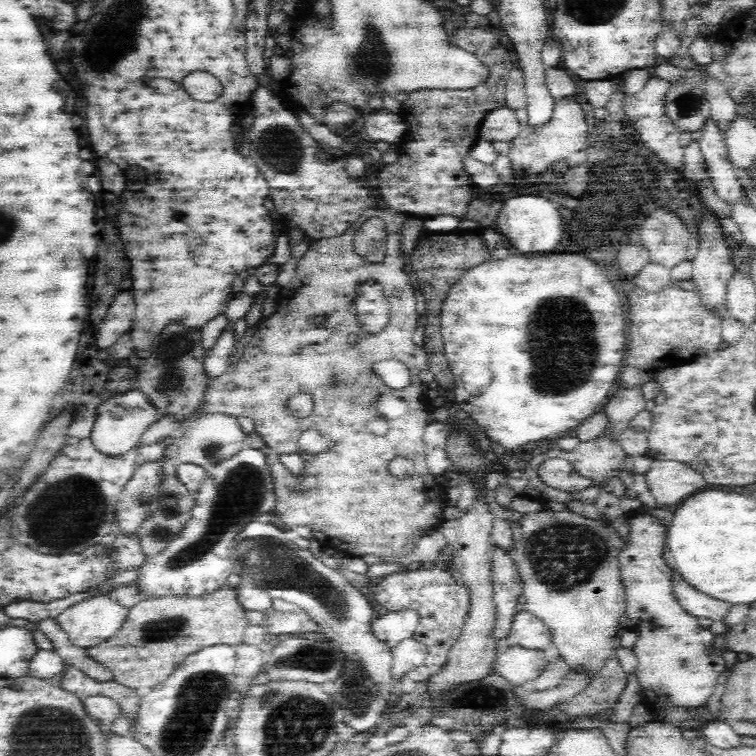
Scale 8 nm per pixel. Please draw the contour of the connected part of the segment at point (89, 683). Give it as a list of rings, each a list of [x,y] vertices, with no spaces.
[[[66,664],[64,676],[60,678],[58,686],[66,692],[76,694],[76,698],[82,700],[82,702],[90,696],[108,696],[108,698],[112,698],[122,712],[120,716],[128,718],[130,730],[134,732],[134,728],[138,724],[140,702],[144,698],[144,694],[140,690],[132,690],[132,688],[120,684],[120,682],[96,682],[72,664]]]

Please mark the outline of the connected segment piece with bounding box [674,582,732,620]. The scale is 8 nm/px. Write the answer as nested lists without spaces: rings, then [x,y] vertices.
[[[678,582],[674,584],[674,594],[678,602],[694,616],[698,618],[710,618],[710,620],[724,620],[728,610],[732,608],[730,602],[716,600],[712,596],[706,596],[692,588],[690,582]]]

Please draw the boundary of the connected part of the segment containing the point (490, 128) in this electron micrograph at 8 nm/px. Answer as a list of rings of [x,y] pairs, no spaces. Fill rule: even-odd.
[[[504,106],[490,112],[490,116],[486,116],[480,128],[480,140],[482,142],[512,142],[518,136],[520,128],[522,124],[516,120],[514,110]]]

